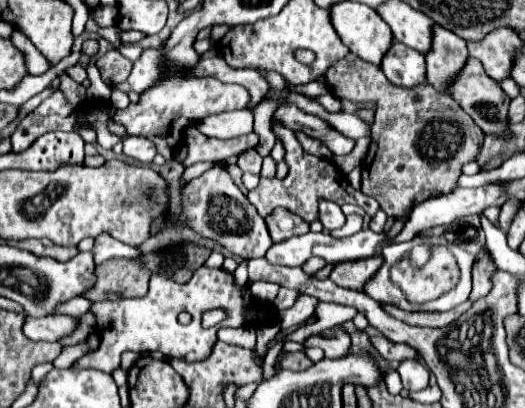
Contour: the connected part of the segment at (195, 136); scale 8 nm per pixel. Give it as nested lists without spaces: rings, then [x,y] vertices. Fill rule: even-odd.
[[[196,126],[186,128],[184,138],[188,142],[188,158],[186,158],[184,166],[192,166],[202,160],[218,162],[232,154],[242,154],[258,144],[258,136],[254,132],[248,136],[240,136],[240,138],[218,140],[218,138],[206,138]]]

